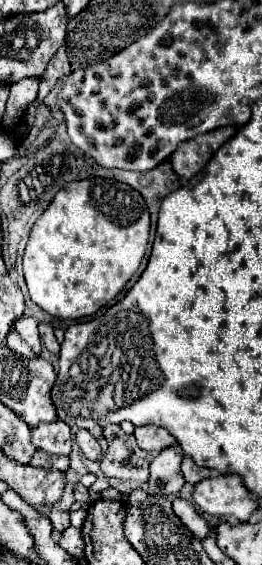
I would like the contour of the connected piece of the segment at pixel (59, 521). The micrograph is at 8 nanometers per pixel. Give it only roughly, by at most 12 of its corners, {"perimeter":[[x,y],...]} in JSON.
{"perimeter":[[50,512],[54,530],[62,532],[70,526],[68,512]]}

